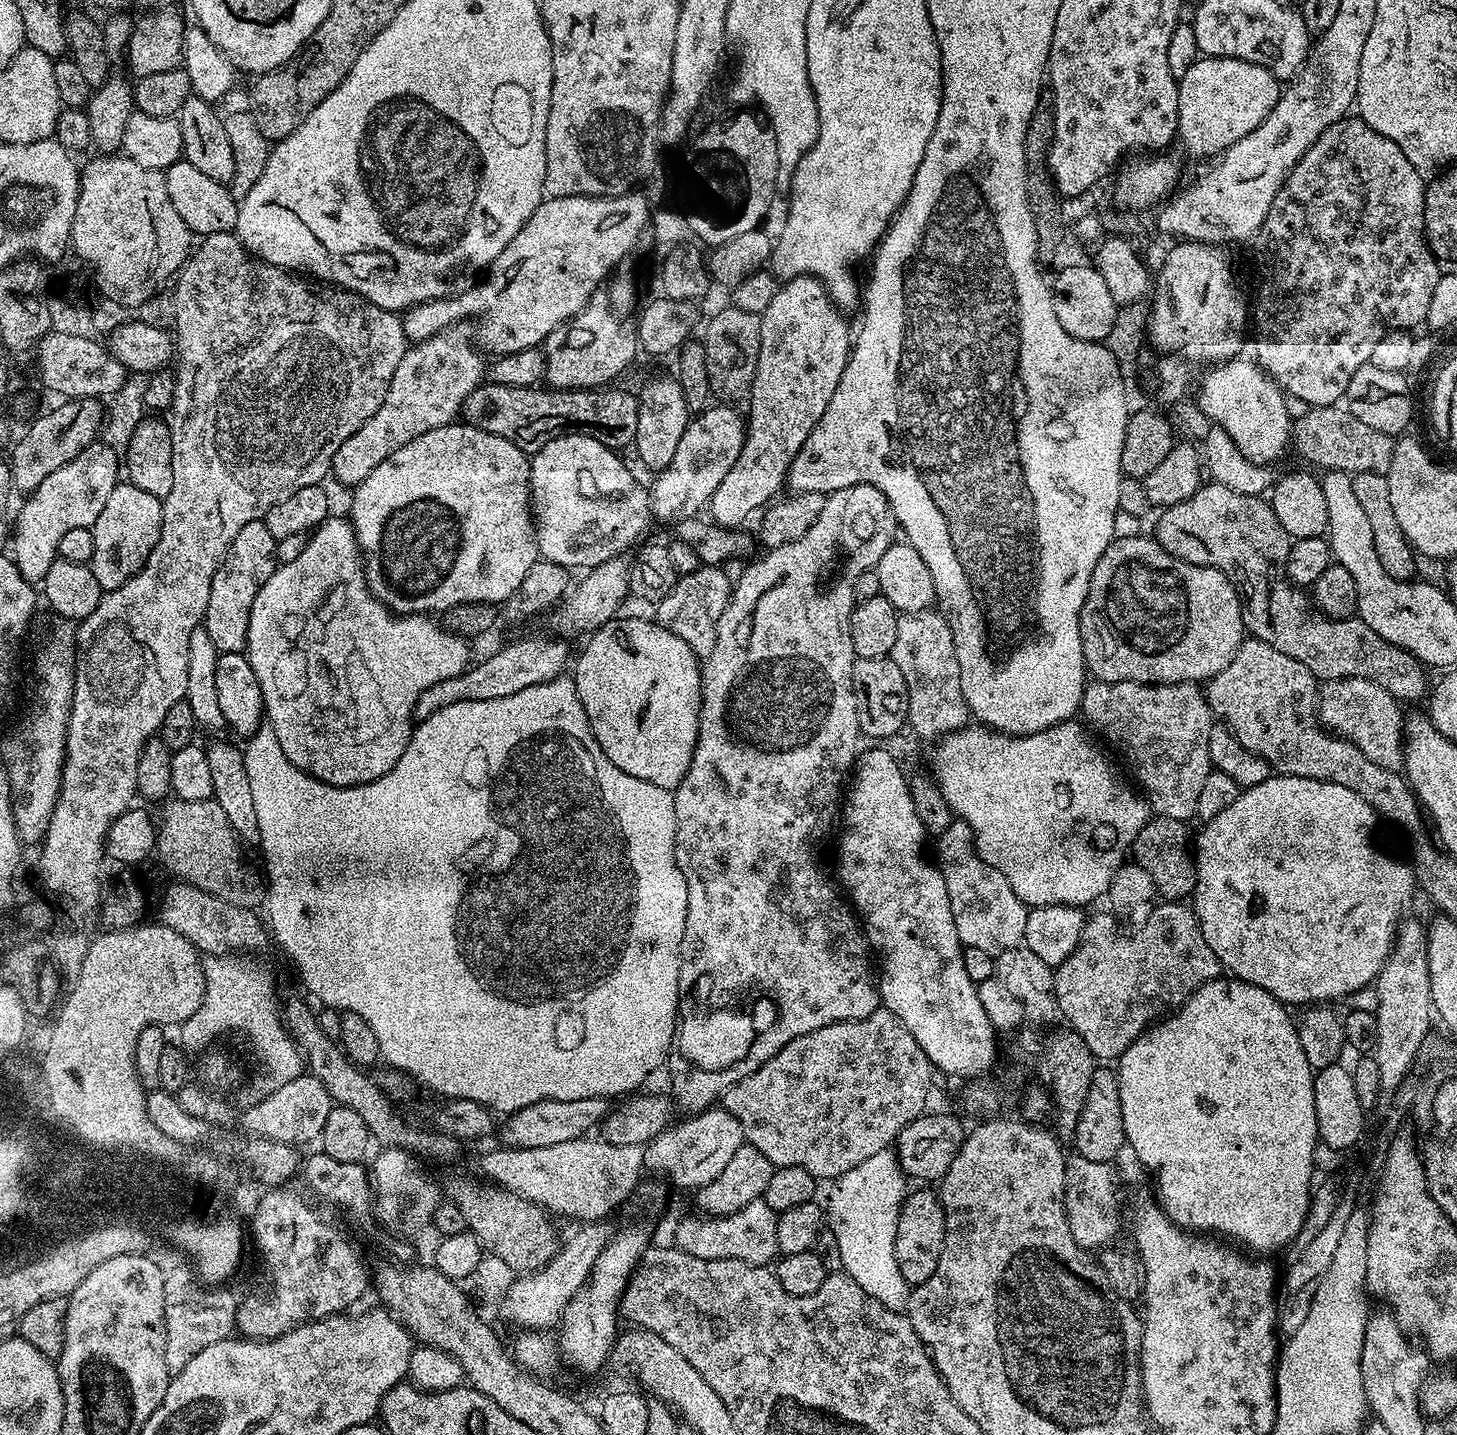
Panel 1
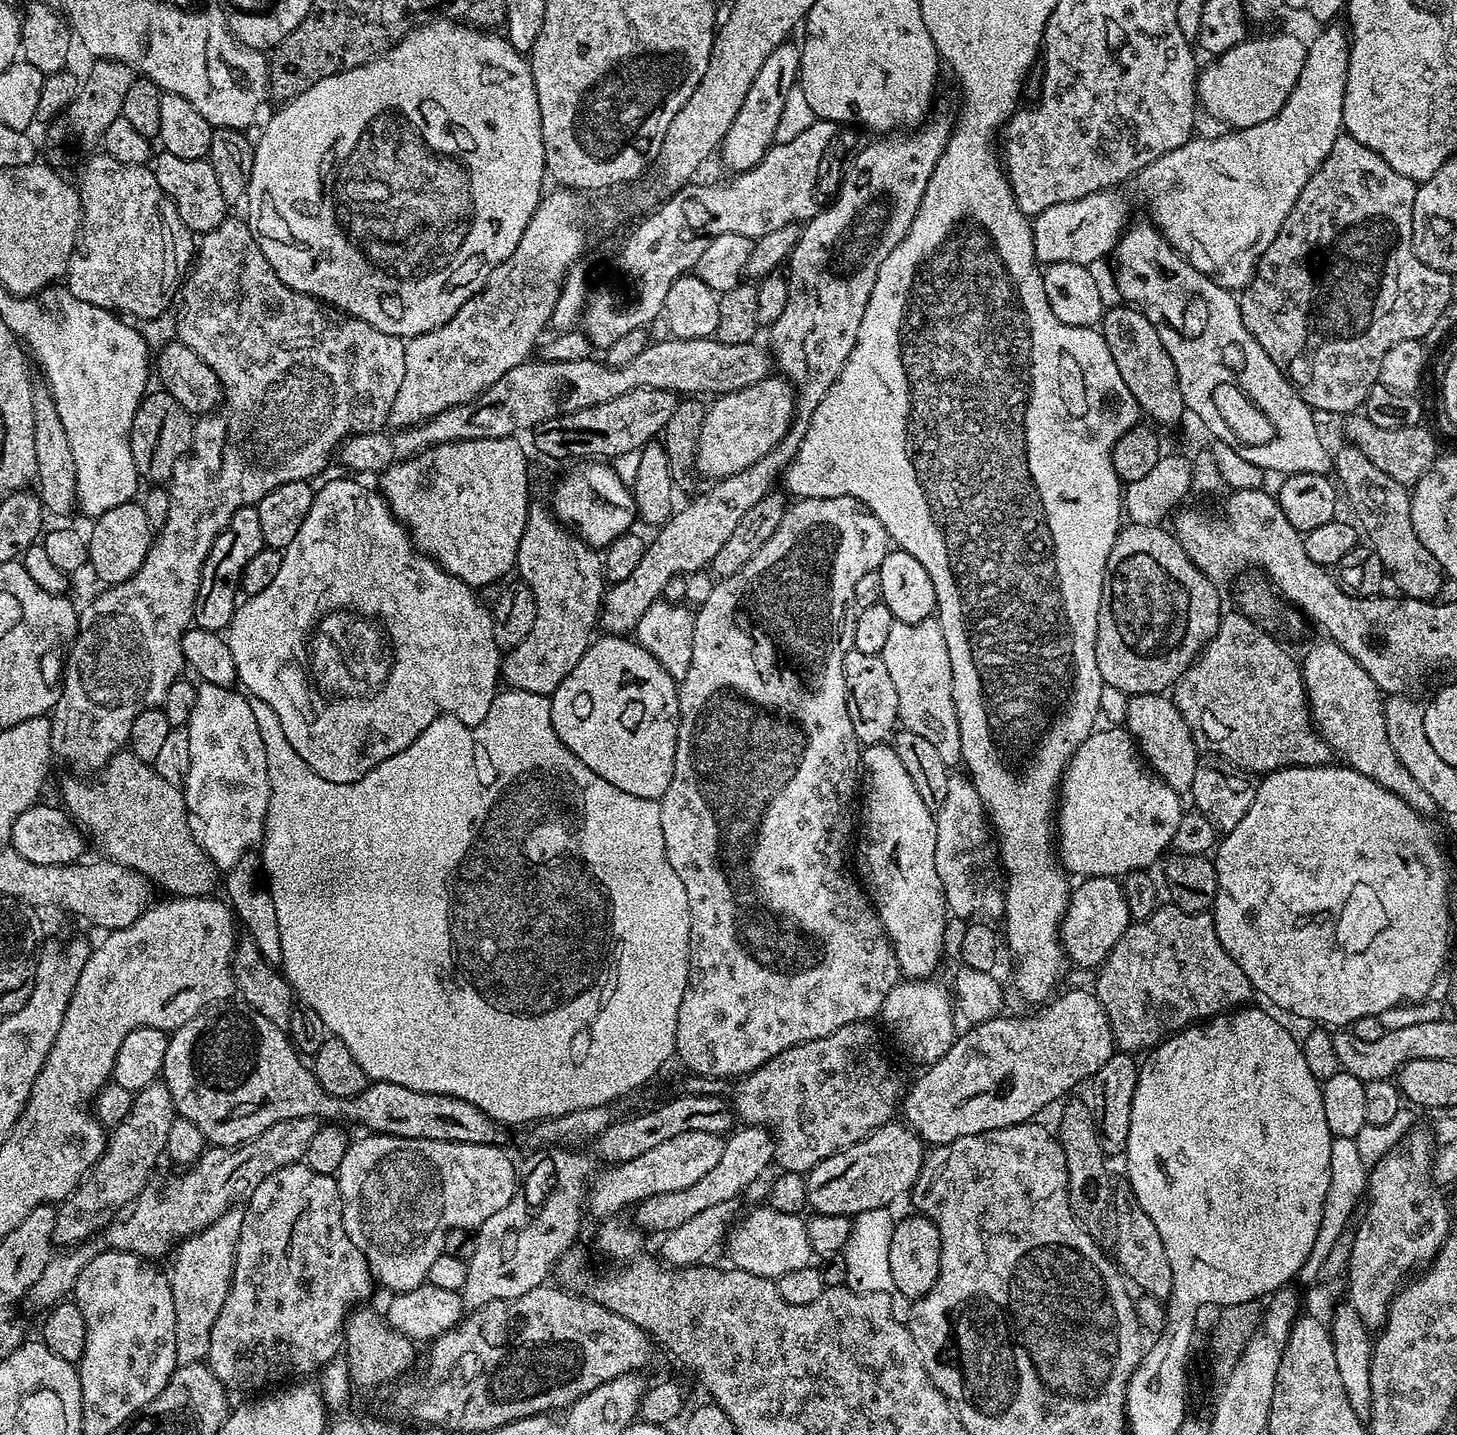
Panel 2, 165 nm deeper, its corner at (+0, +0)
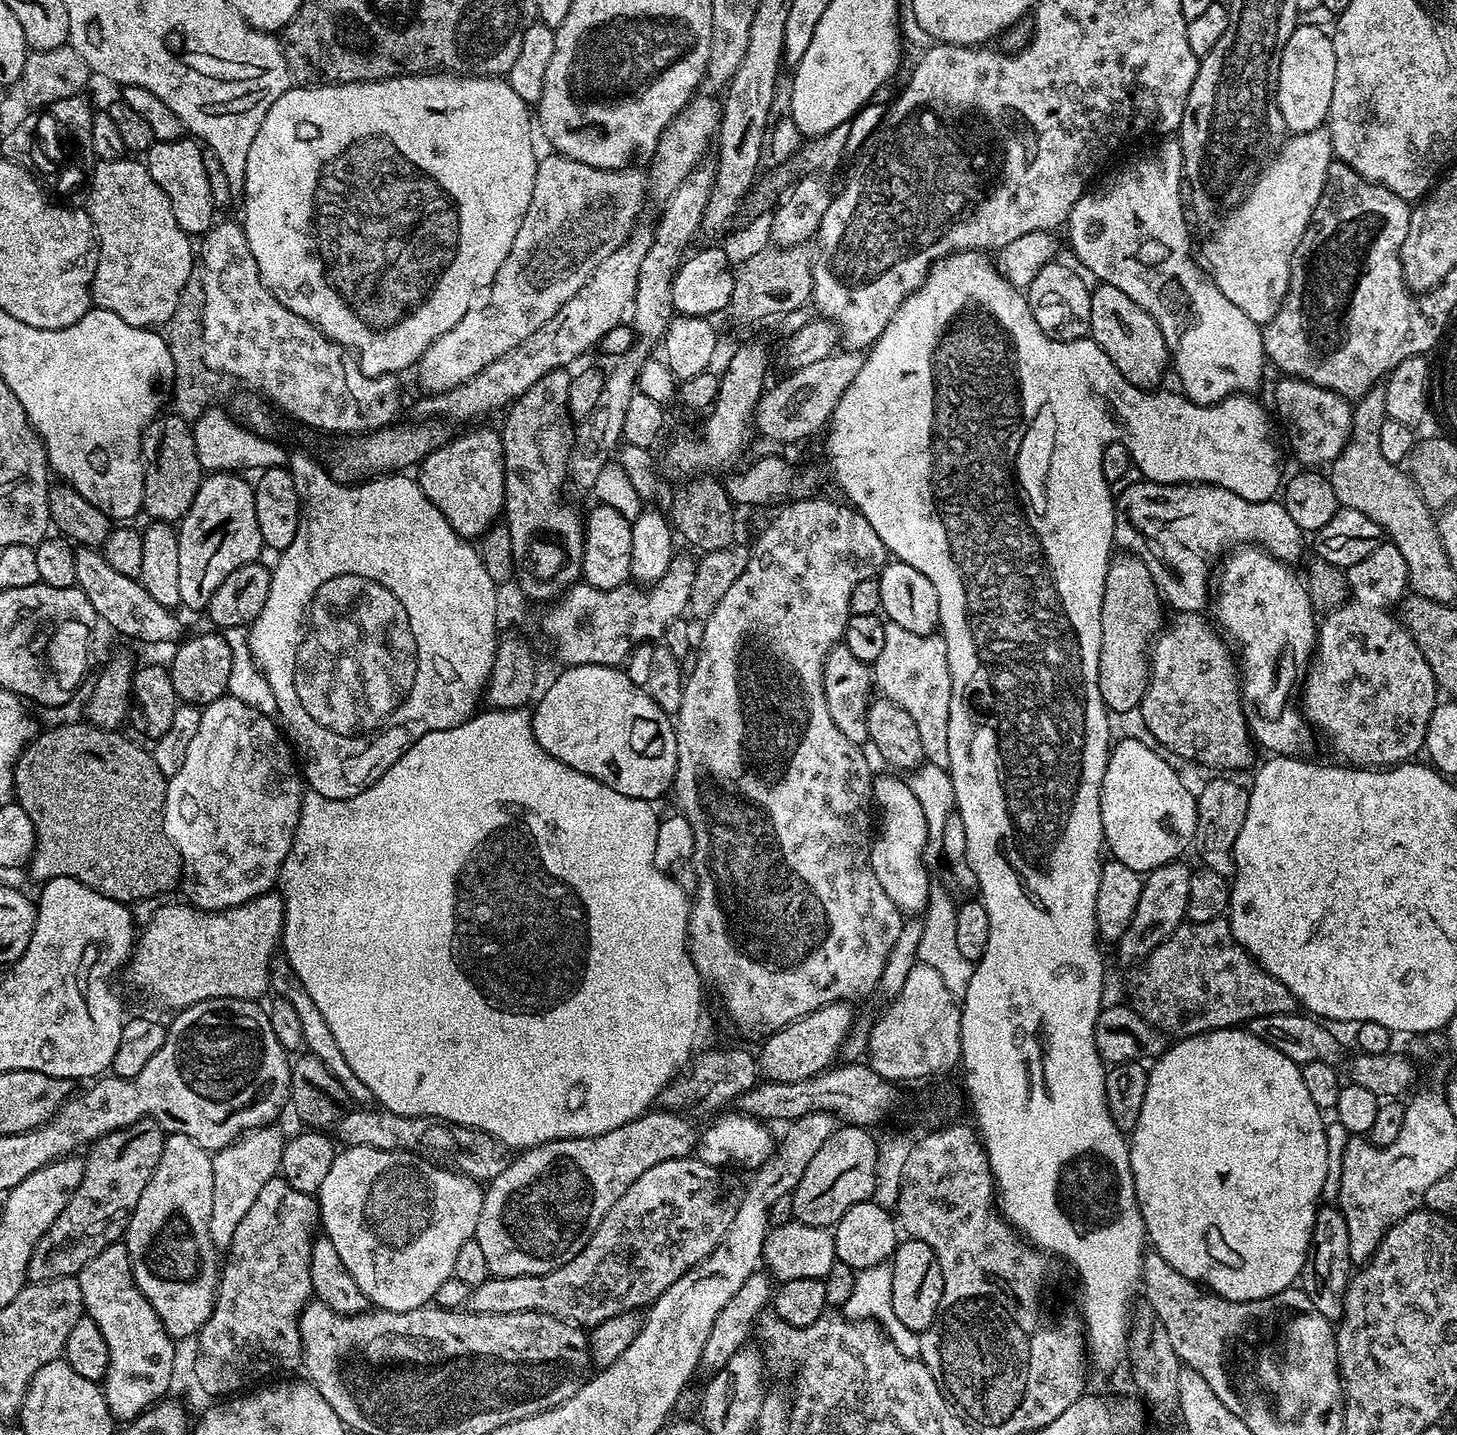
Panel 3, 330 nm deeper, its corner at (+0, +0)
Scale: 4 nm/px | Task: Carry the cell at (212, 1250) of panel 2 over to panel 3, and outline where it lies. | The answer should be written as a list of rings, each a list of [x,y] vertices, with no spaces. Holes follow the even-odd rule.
[[[279,1123],[265,1124],[262,1128],[255,1128],[249,1132],[243,1132],[232,1144],[227,1144],[212,1156],[212,1169],[214,1170],[214,1203],[210,1214],[210,1238],[218,1250],[226,1250],[232,1245],[234,1230],[238,1230],[238,1222],[246,1218],[254,1198],[258,1198],[262,1186],[270,1182],[280,1171],[280,1159],[286,1143],[286,1135],[279,1128]]]

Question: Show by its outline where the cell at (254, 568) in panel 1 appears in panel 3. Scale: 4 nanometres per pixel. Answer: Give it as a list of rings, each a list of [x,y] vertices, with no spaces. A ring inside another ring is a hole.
[[[214,472],[203,477],[194,495],[189,512],[178,524],[178,557],[179,557],[179,593],[180,603],[192,612],[203,613],[208,607],[214,590],[226,582],[229,574],[234,574],[238,566],[250,564],[261,559],[264,548],[262,534],[258,530],[258,514],[254,510],[254,488],[243,480],[243,475],[234,472]]]

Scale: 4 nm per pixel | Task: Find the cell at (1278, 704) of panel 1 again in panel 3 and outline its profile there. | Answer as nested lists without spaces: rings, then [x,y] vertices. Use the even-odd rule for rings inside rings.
[[[1182,612],[1175,618],[1177,620],[1173,624],[1171,621],[1156,637],[1150,649],[1148,689],[1144,692],[1139,707],[1142,718],[1146,718],[1146,727],[1169,752],[1205,769],[1251,769],[1254,739],[1248,730],[1248,720],[1240,709],[1240,673],[1229,641],[1211,623],[1208,625],[1201,613]]]

